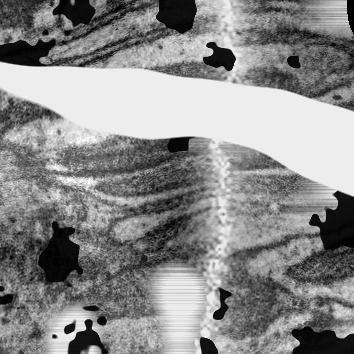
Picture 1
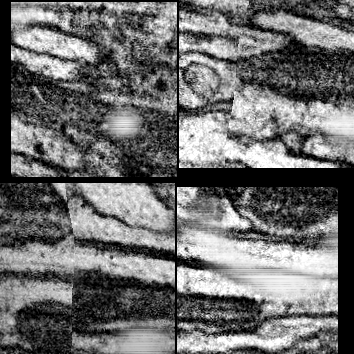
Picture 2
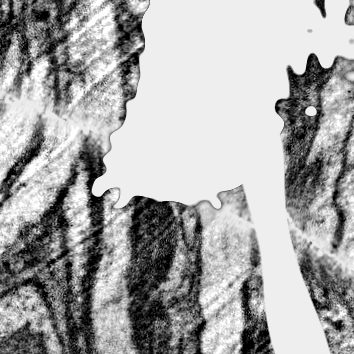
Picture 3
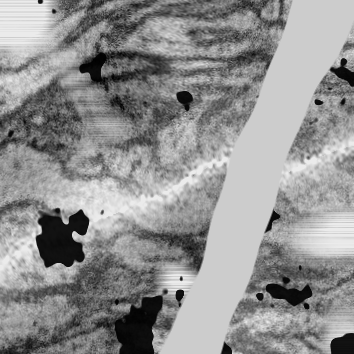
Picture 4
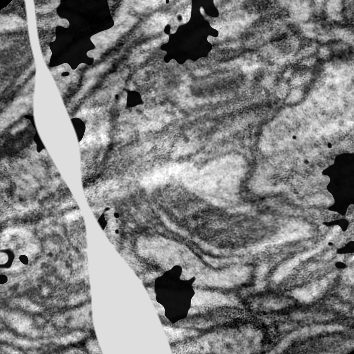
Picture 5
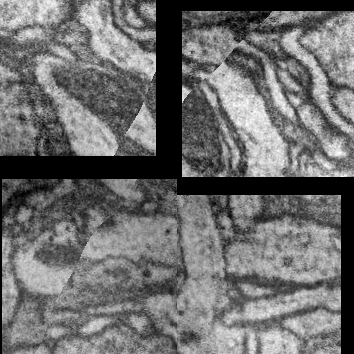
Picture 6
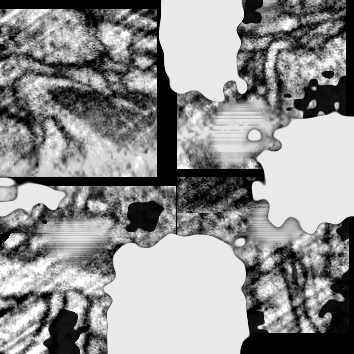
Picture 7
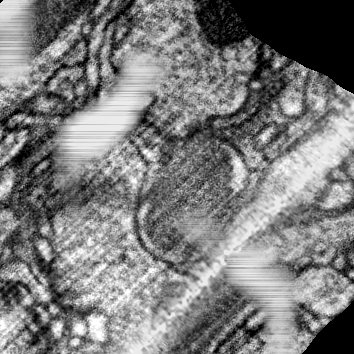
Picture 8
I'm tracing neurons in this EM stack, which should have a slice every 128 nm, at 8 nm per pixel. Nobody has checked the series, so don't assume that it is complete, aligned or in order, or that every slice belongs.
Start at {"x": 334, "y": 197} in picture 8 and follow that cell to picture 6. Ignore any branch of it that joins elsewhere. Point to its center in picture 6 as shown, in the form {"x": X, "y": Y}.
{"x": 315, "y": 322}

